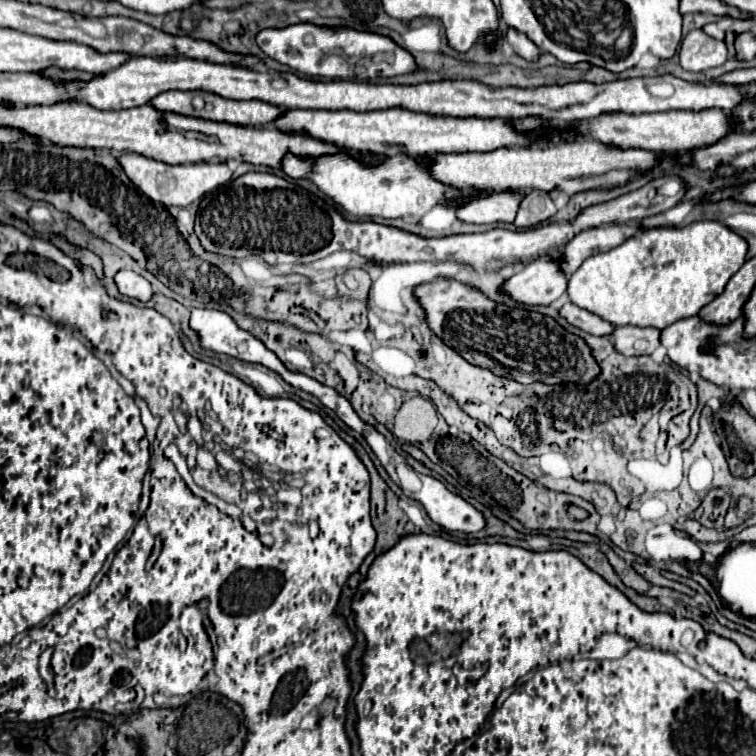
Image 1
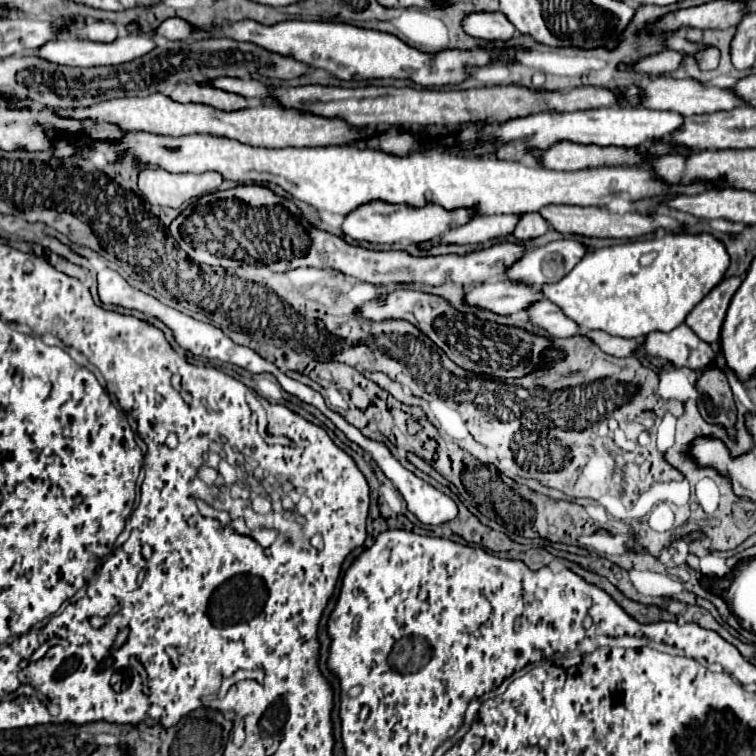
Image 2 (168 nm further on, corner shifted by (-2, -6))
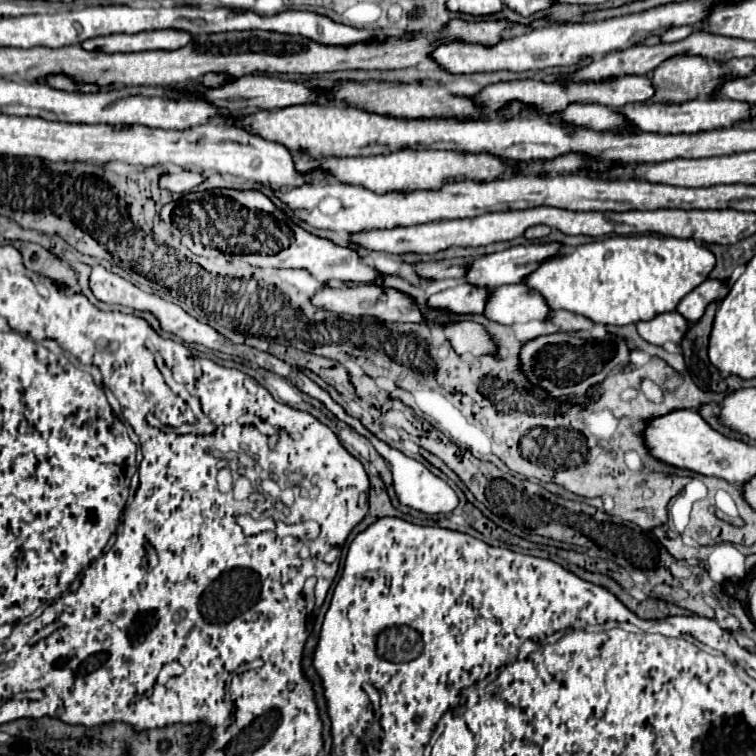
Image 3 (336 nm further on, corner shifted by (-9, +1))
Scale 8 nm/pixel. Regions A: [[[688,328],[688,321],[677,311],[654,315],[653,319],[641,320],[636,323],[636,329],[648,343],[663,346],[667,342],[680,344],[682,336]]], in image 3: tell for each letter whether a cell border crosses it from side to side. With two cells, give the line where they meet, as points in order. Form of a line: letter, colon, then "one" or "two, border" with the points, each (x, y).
A: one

